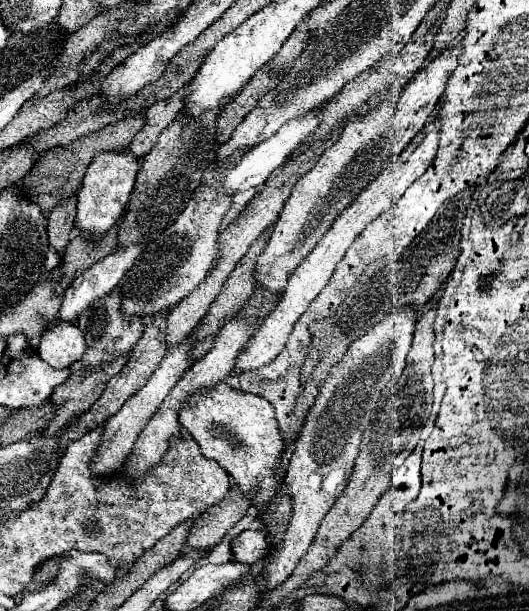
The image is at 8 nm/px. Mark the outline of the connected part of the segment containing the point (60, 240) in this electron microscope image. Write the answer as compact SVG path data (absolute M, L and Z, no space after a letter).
M68 197L62 205L56 205L54 211L50 211L48 215L48 239L58 253L66 249L70 237L76 233L74 219L76 219L76 197Z

